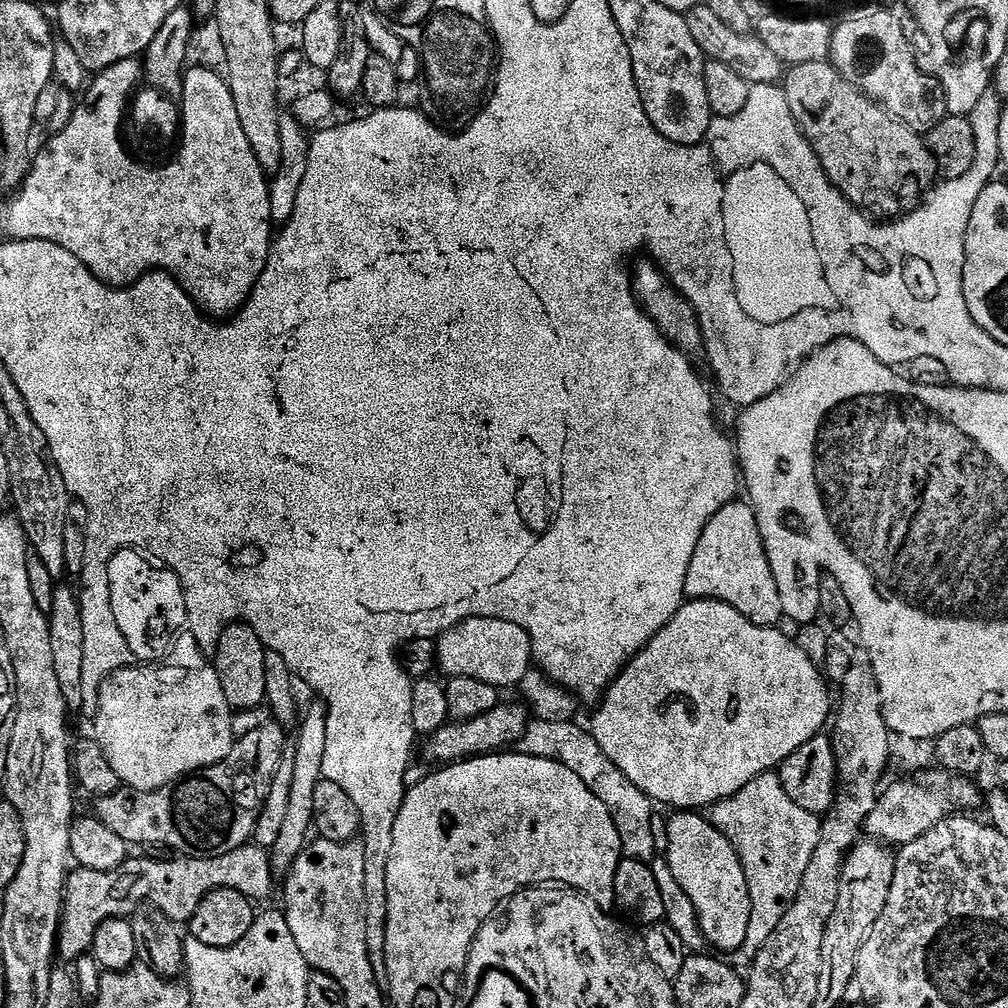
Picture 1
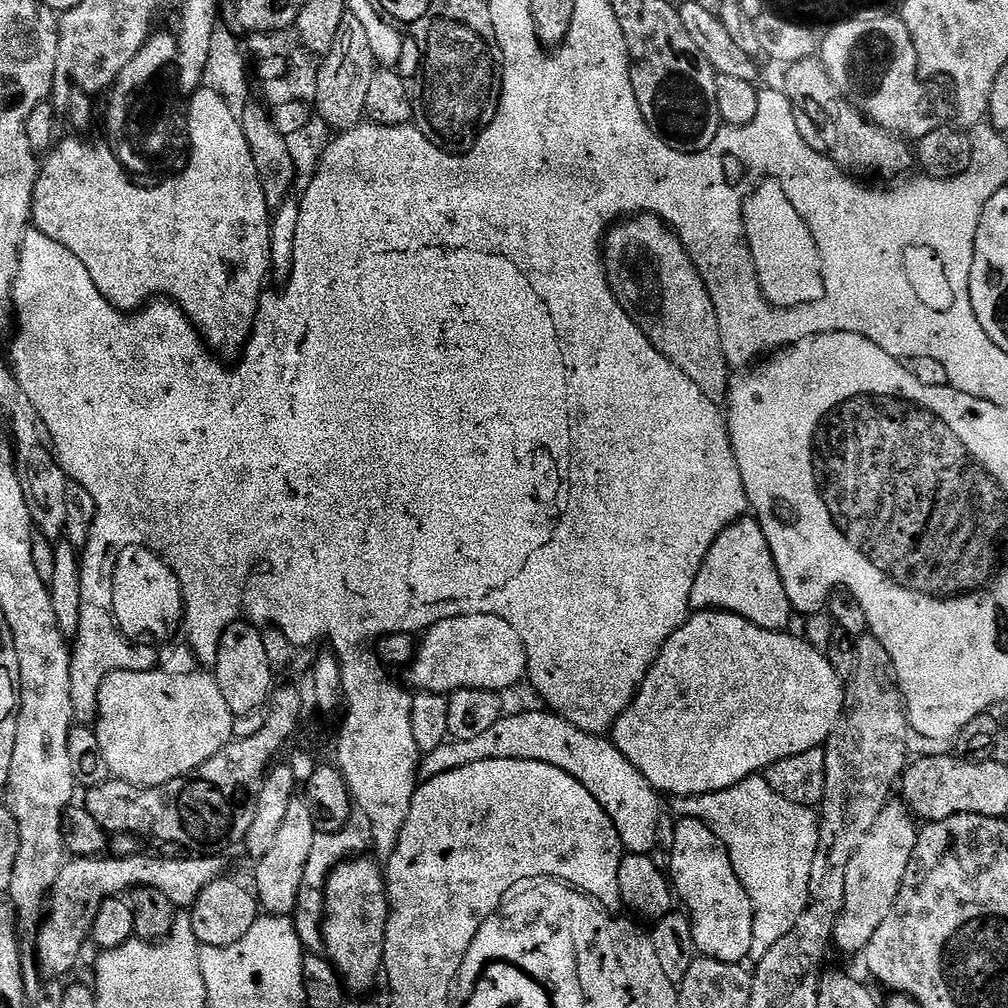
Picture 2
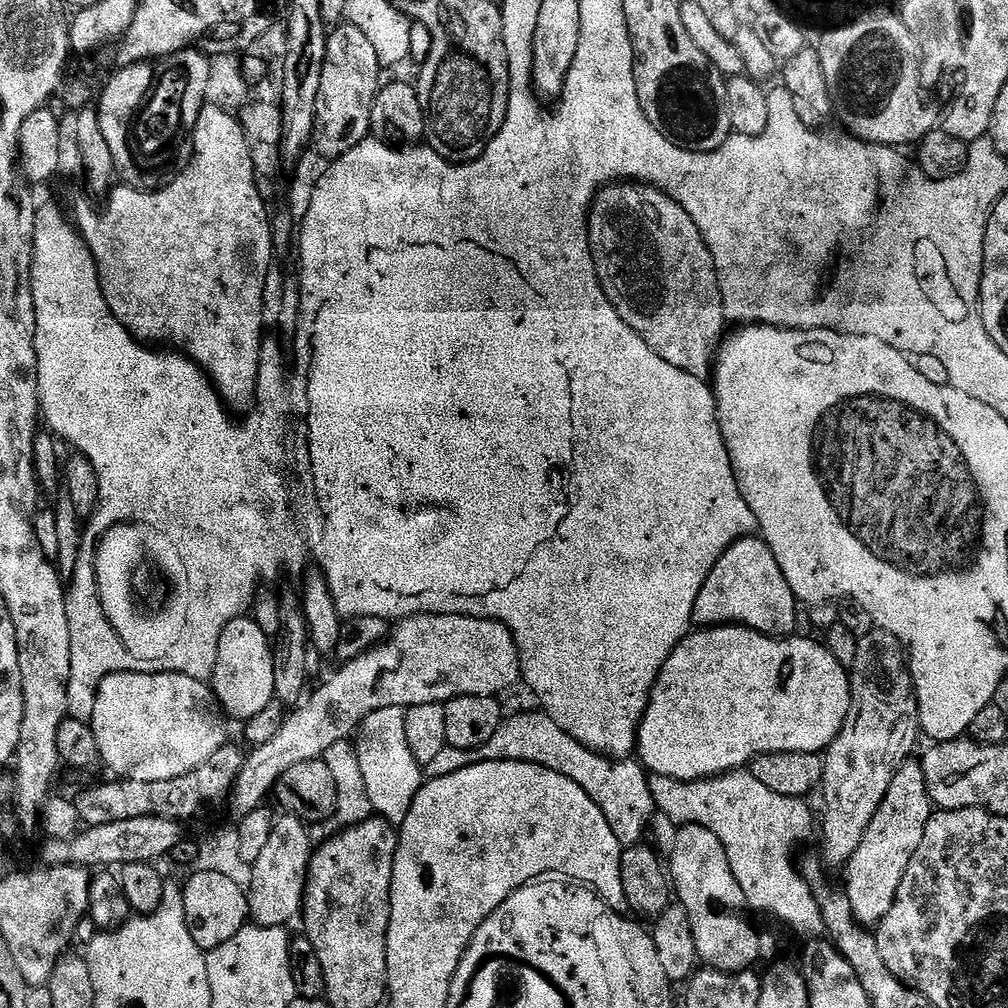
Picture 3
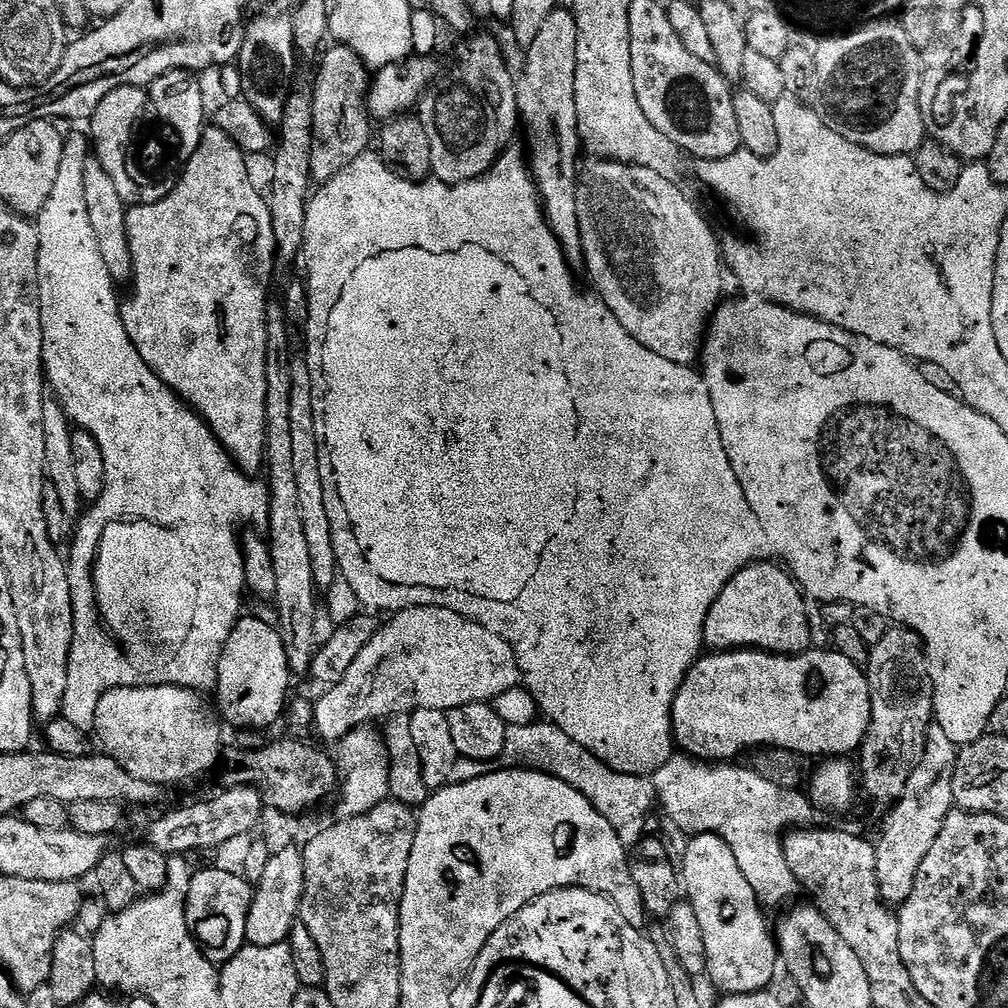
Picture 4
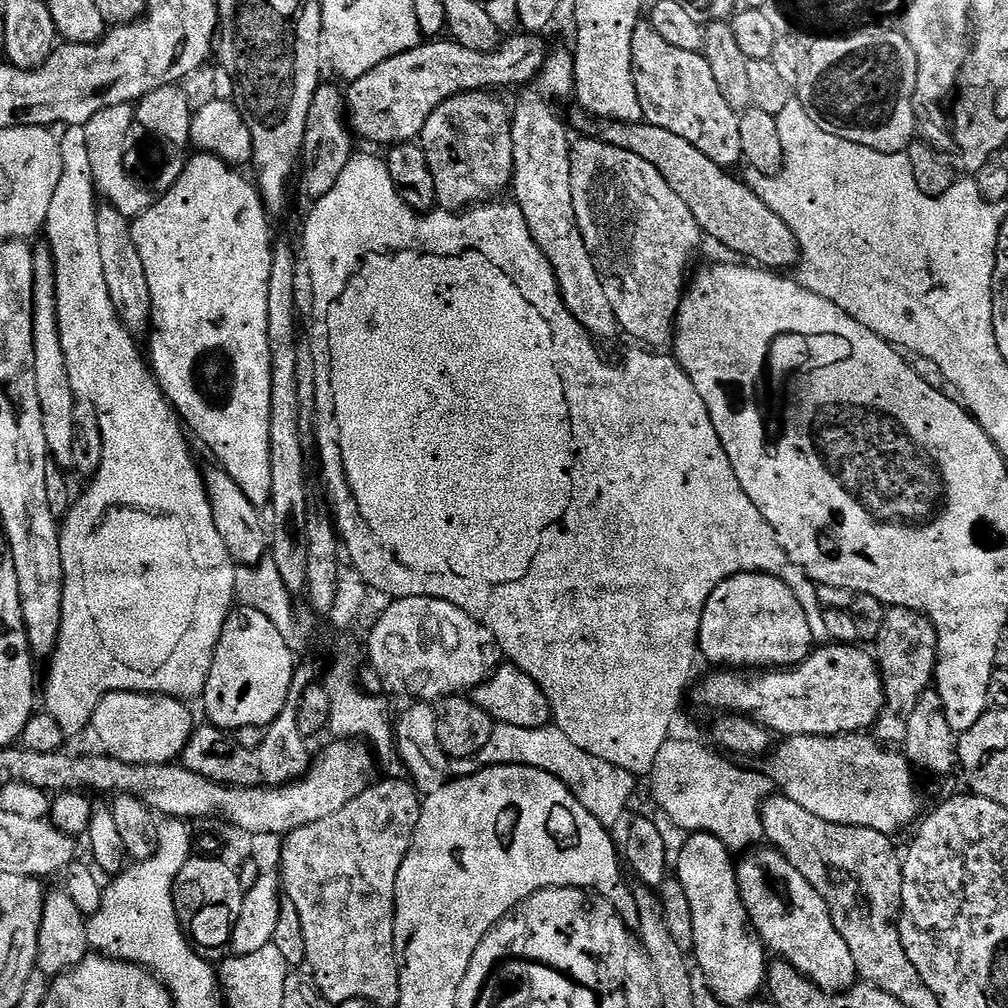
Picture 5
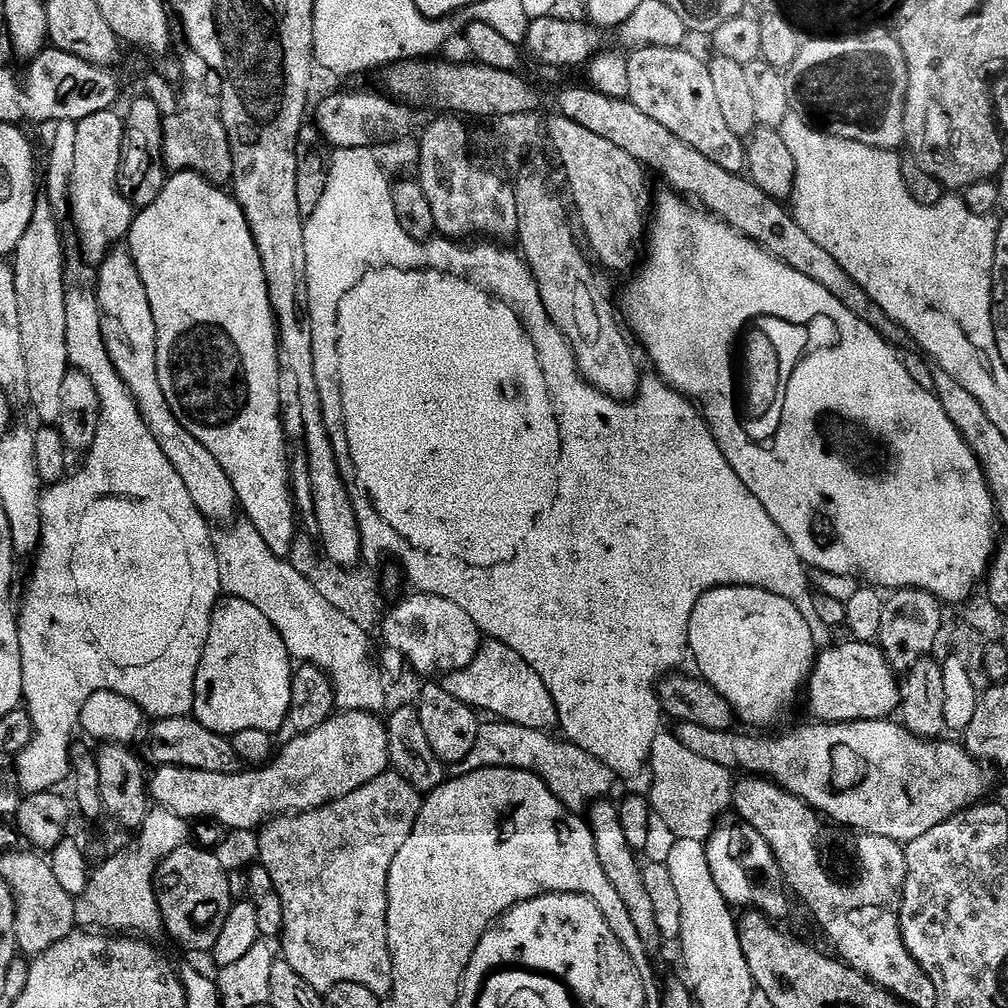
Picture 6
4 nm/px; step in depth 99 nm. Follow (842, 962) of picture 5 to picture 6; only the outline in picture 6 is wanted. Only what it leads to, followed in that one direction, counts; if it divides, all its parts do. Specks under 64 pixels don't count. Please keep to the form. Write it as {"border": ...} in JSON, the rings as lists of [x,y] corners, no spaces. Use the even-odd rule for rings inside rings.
{"border":[[[747,822],[721,823],[706,841],[708,866],[729,905],[740,910],[755,910],[776,922],[784,922],[791,910],[784,869],[776,859],[775,850],[754,827]]]}

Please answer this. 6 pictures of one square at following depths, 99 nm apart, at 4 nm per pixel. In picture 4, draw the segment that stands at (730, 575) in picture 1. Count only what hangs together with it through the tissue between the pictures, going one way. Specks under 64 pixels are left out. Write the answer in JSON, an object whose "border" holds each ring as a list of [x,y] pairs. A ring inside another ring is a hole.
{"border":[[[753,562],[739,568],[714,598],[704,623],[704,644],[712,650],[755,648],[795,654],[813,643],[801,587],[779,563]]]}

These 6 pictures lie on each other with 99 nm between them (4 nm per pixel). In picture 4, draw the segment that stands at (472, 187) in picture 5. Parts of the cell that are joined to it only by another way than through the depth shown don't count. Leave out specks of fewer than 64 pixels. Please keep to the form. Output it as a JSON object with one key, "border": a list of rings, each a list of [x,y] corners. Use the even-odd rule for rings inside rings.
{"border":[[[469,35],[465,44],[457,46],[456,61],[453,62],[452,69],[445,76],[443,73],[439,77],[435,87],[424,93],[418,105],[418,115],[430,138],[431,175],[444,184],[461,184],[485,176],[501,152],[513,143],[512,135],[516,128],[518,132],[518,125],[521,123],[516,97],[517,77],[508,69],[508,64],[500,53],[499,42],[492,36],[476,35]]]}

